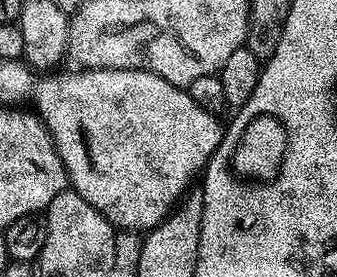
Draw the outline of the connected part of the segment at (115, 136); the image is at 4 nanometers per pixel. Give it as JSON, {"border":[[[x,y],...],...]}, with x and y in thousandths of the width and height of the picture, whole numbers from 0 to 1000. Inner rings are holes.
{"border":[[[237,249],[228,271],[190,271],[181,285],[142,271],[119,278],[119,289],[95,314],[95,357],[107,368],[104,404],[142,455],[142,477],[166,527],[166,549],[184,567],[184,596],[202,628],[211,686],[231,693],[246,718],[267,726],[291,769],[318,783],[335,823],[407,841],[436,841],[481,801],[510,762],[510,751],[534,729],[540,708],[573,671],[570,643],[591,635],[629,578],[629,556],[647,538],[647,523],[665,491],[665,458],[644,419],[611,408],[599,379],[588,379],[570,347],[558,343],[543,314],[522,314],[504,292],[469,278],[442,256],[377,256],[374,249]]]}

